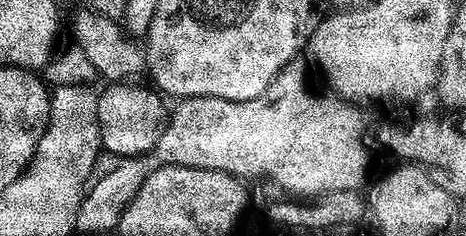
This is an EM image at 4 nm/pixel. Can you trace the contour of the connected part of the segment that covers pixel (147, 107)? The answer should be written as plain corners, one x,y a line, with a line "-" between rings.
112,82
98,95
98,126
105,153
113,156
142,156
158,142
166,123
165,101
159,91
143,88
140,82

